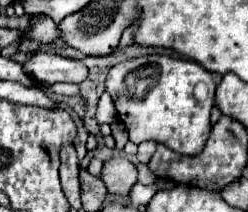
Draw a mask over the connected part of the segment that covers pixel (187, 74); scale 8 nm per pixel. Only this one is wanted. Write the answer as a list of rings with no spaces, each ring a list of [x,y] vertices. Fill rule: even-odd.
[[[159,54],[135,58],[113,66],[107,74],[105,88],[111,94],[119,122],[125,124],[133,144],[153,140],[185,156],[197,156],[203,150],[211,130],[209,114],[213,108],[215,84],[211,74],[199,64]],[[199,82],[205,82],[209,88],[209,98],[203,102],[193,96],[193,88]]]

